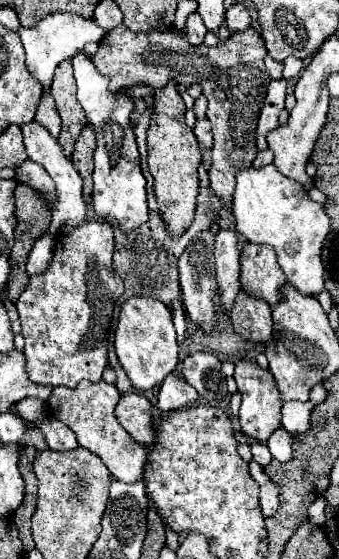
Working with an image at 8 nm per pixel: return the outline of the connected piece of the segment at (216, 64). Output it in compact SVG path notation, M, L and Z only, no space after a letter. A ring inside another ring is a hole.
M124 24L108 32L100 44L98 52L90 56L94 68L110 80L108 88L112 92L124 90L136 84L148 84L152 88L162 88L168 80L176 80L184 86L198 83L204 88L208 98L208 120L212 122L212 166L208 170L210 186L222 202L232 200L232 190L236 184L236 172L252 166L256 156L256 126L258 116L266 98L266 88L270 84L268 72L264 70L266 46L258 30L248 28L244 32L232 32L228 40L210 48L206 44L192 46L184 34L176 30L152 30L152 32L132 32Z

